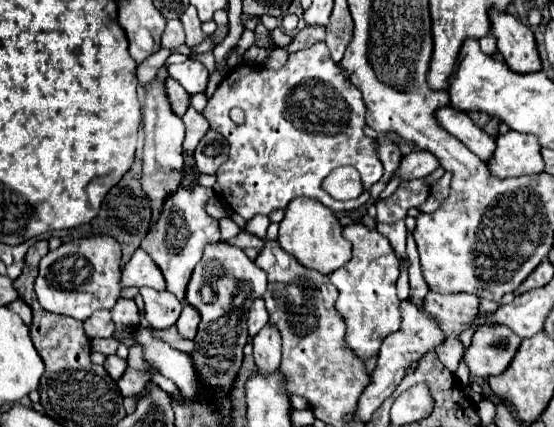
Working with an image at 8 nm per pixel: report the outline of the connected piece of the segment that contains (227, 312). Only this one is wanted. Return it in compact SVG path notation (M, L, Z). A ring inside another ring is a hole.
M228 242L208 244L204 248L204 256L192 272L186 300L202 314L198 334L196 334L196 350L190 352L194 360L194 368L198 368L198 376L210 384L210 388L226 388L226 396L232 396L236 376L240 372L244 360L244 344L248 340L246 316L254 298L260 298L266 292L266 272L258 268L240 248ZM210 288L214 294L214 302L204 302L202 290Z

